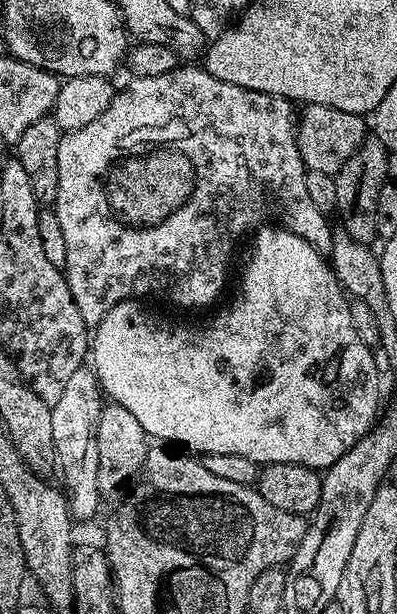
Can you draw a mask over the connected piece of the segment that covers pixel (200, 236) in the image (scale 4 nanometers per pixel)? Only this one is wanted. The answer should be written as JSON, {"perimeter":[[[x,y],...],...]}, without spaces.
{"perimeter":[[[178,66],[167,74],[159,74],[159,78],[133,78],[130,81],[122,92],[120,89],[114,95],[111,106],[107,106],[107,110],[103,110],[103,114],[99,114],[95,122],[83,126],[83,130],[64,133],[59,142],[59,186],[55,209],[57,208],[57,224],[61,227],[62,238],[65,239],[63,271],[71,290],[71,298],[75,298],[75,306],[79,306],[79,314],[83,314],[86,326],[97,325],[119,302],[145,298],[145,295],[162,296],[181,308],[205,308],[208,304],[215,303],[217,295],[225,288],[225,279],[229,276],[229,259],[233,256],[237,239],[245,231],[248,233],[256,230],[269,221],[299,234],[322,254],[332,249],[334,229],[329,228],[325,221],[328,220],[326,213],[315,206],[314,197],[307,194],[307,169],[297,145],[299,116],[296,111],[293,113],[294,101],[283,96],[263,94],[259,90],[247,90],[243,86],[231,86],[231,82],[223,82],[212,76],[204,66]]]}

